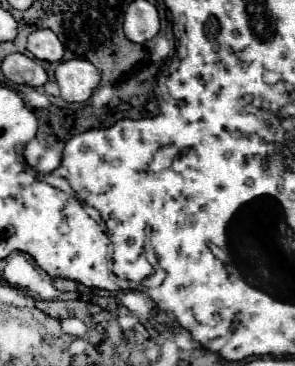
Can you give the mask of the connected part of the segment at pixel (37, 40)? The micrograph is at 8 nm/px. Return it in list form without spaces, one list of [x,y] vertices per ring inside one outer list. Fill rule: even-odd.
[[[34,30],[28,36],[28,50],[46,62],[60,62],[64,54],[64,46],[52,30]]]

